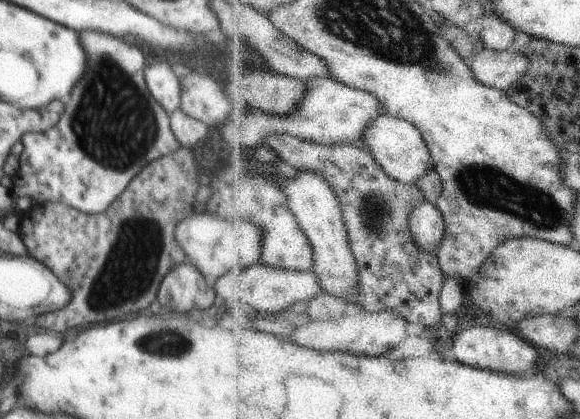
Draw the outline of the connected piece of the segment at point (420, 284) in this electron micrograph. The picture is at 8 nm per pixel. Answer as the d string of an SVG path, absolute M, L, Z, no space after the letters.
M273 135L269 139L270 151L276 152L282 160L300 171L315 171L327 179L327 183L333 187L333 191L341 201L343 217L350 235L351 245L355 257L361 267L361 305L364 311L381 313L381 311L393 311L395 315L405 317L409 323L417 323L427 327L439 325L443 319L443 307L441 307L441 291L445 282L443 269L439 265L440 258L431 253L421 253L414 231L411 229L411 213L419 207L419 198L424 198L425 191L418 184L407 184L393 179L380 163L377 163L375 155L370 149L359 148L357 145L321 145L315 141L307 141L293 135Z

